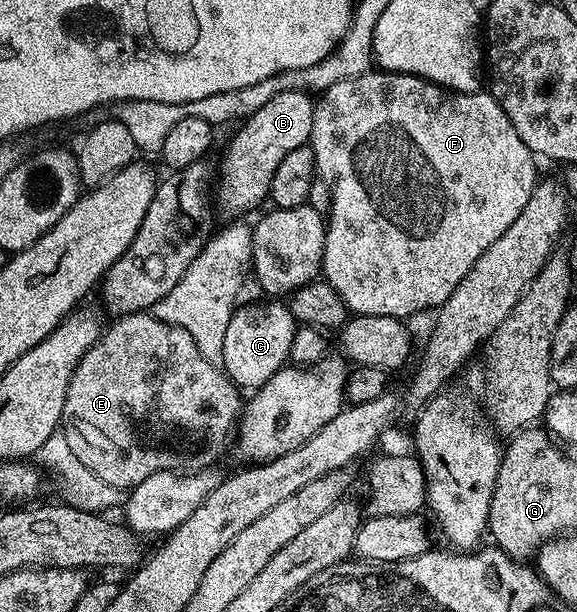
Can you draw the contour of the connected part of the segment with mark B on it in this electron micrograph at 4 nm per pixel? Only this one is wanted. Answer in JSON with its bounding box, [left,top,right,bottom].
[216,90,315,216]

